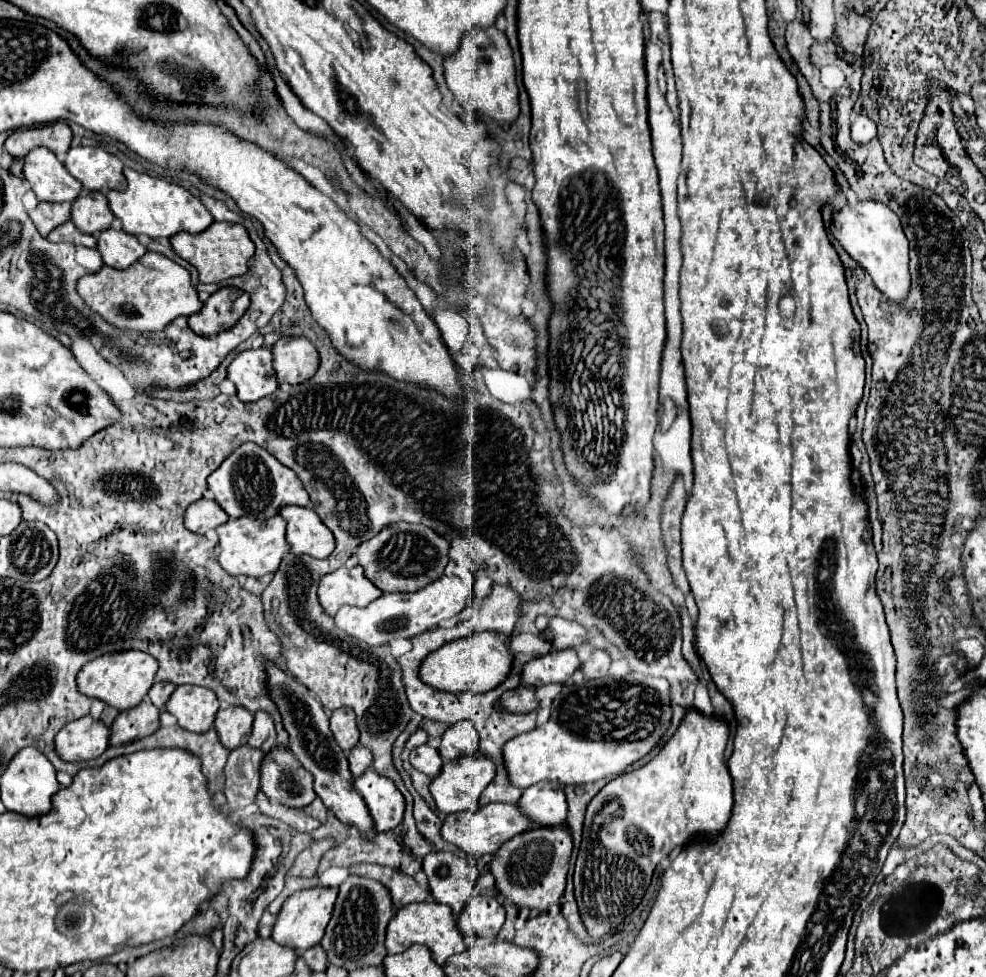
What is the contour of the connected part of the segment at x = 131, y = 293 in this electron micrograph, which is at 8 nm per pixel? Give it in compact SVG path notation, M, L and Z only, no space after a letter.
M147 252L125 270L103 266L99 272L83 276L77 288L89 308L101 314L109 324L125 330L163 330L177 316L191 316L203 308L197 290L191 286L189 270L157 252Z

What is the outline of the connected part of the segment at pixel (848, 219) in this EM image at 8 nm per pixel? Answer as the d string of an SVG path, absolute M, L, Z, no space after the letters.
M857 202L855 206L845 204L841 210L833 212L831 216L831 234L835 236L835 240L847 250L847 254L861 266L865 268L871 278L873 284L891 300L901 302L903 298L907 298L907 290L909 290L909 242L901 230L901 222L897 218L897 214L893 214L889 208L885 208L881 202Z

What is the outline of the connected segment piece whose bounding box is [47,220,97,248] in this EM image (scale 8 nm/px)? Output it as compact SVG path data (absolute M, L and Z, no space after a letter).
M69 220L61 226L57 226L49 236L49 242L71 242L75 246L87 246L87 248L95 248L97 246L97 238L91 234L85 234L81 230L77 230L77 226Z

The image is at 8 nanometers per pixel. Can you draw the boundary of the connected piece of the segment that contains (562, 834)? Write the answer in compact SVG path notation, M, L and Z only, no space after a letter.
M539 826L525 830L505 842L505 846L495 852L491 860L491 874L495 876L495 886L505 898L509 898L517 906L547 910L563 896L571 852L573 838L571 832L565 828Z

